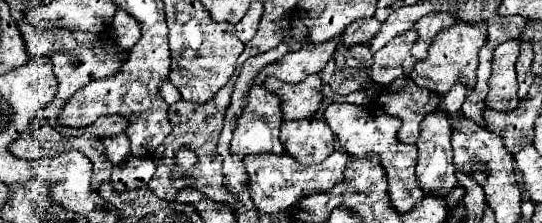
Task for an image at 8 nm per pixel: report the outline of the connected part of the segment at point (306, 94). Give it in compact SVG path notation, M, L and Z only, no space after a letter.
M318 74L298 84L288 84L270 76L264 80L264 86L282 98L284 120L310 118L322 108L322 102L324 102L324 96L322 96L324 80Z

